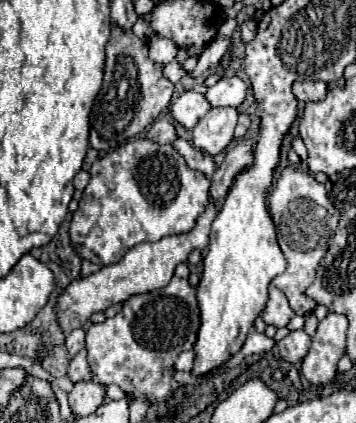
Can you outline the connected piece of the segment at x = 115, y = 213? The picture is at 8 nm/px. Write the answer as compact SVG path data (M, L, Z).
M134 138L92 164L90 184L86 186L70 224L70 238L84 260L98 266L116 264L130 248L142 242L158 242L170 234L190 232L196 226L198 216L208 206L208 190L210 180L202 172L190 170L184 160L180 160L180 154L172 148L172 144L162 146L152 144L152 140L146 138Z

